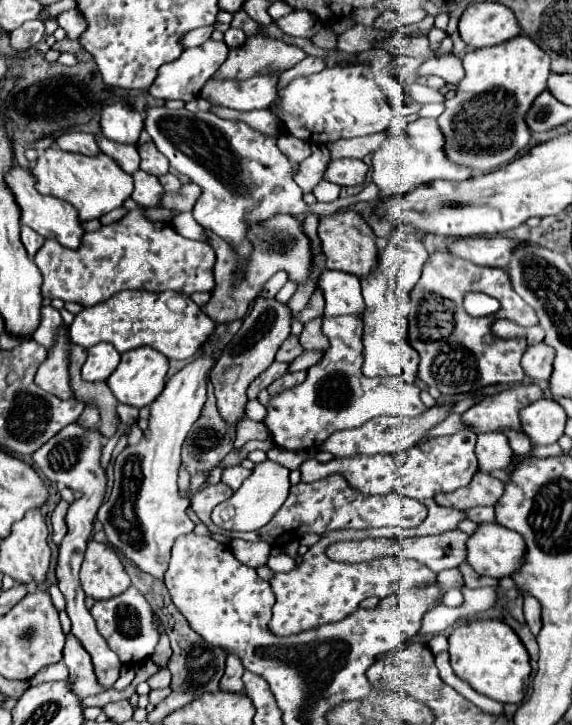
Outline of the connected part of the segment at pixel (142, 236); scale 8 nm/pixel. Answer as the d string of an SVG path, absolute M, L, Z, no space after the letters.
M131 210L119 222L101 226L83 236L79 250L67 250L55 240L45 240L33 262L43 276L43 298L59 298L95 306L109 300L121 290L175 290L183 294L211 292L215 286L213 264L215 252L205 242L195 242L179 236L165 222L151 222L141 210Z

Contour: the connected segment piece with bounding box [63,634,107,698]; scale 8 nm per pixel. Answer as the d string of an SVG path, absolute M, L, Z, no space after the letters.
M73 634L67 636L67 644L63 648L63 664L69 670L67 682L75 696L79 694L79 698L87 698L87 696L95 696L107 690L99 686L99 680L95 678L91 656L83 650L81 642Z

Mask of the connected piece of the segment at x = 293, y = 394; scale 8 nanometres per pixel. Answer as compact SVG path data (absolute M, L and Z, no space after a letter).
M339 316L339 318L325 318L323 320L323 334L329 338L329 348L319 364L307 370L307 378L303 384L285 390L285 394L273 394L267 404L267 414L263 424L267 426L269 434L273 436L275 446L285 450L309 450L321 446L333 432L337 430L351 430L363 426L375 416L419 416L425 410L425 404L419 398L419 388L415 384L399 382L399 378L365 378L361 374L363 366L363 324L359 318L353 316Z

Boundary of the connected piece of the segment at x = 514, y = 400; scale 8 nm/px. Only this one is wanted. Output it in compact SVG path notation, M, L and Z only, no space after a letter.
M515 384L497 394L485 396L473 408L463 414L463 422L473 432L491 432L491 430L521 430L519 410L543 397L543 390L537 384Z

